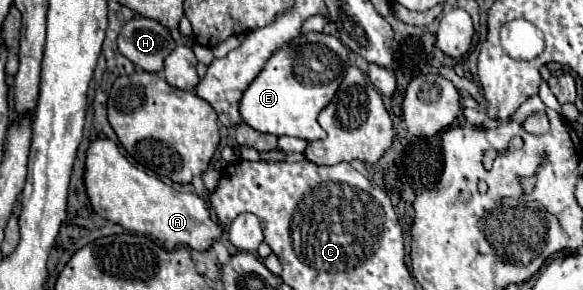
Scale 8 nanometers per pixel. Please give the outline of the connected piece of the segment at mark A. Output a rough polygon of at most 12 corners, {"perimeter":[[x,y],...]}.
{"perimeter":[[111,139],[89,143],[97,215],[167,249],[221,235],[201,197],[139,171]]}

